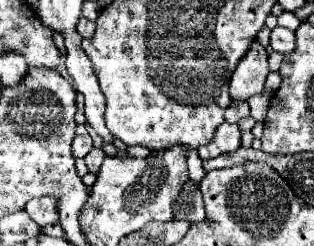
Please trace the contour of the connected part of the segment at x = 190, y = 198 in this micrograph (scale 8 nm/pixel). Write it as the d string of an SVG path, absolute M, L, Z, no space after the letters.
M186 182L186 192L180 194L180 212L176 212L174 220L188 220L188 222L200 222L204 220L204 202L202 194L198 192L198 186L192 182Z

